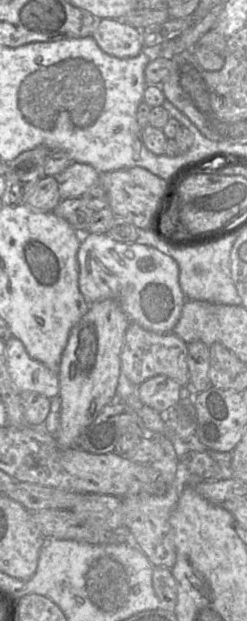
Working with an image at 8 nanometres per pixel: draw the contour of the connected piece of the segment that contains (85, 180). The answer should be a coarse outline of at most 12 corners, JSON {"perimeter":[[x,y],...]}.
{"perimeter":[[72,162],[54,176],[63,199],[81,197],[100,173]]}

